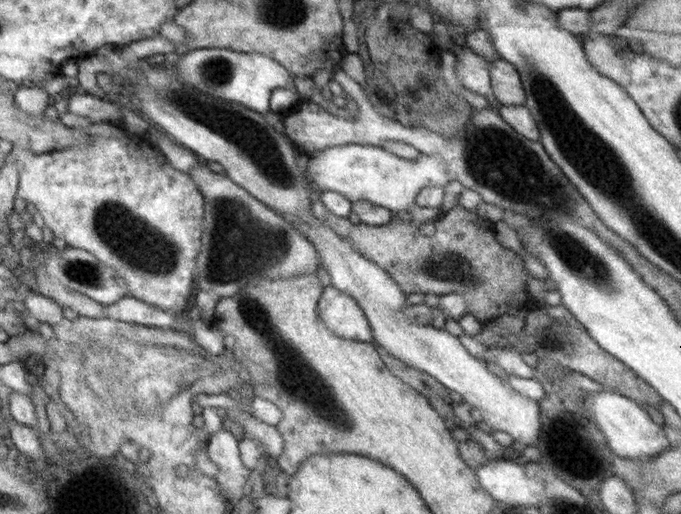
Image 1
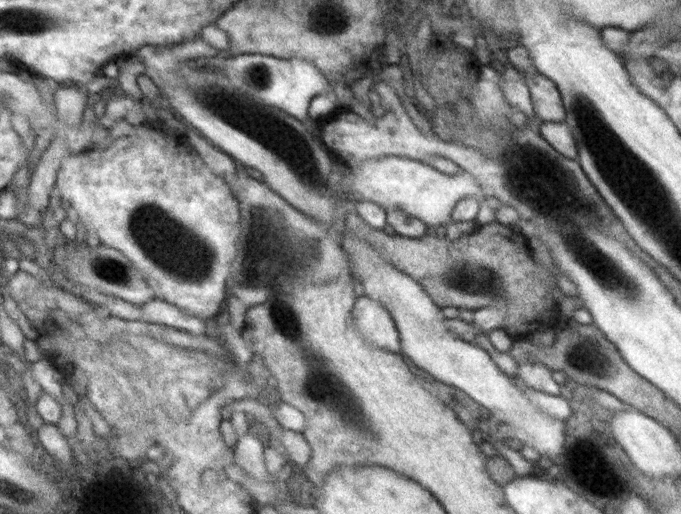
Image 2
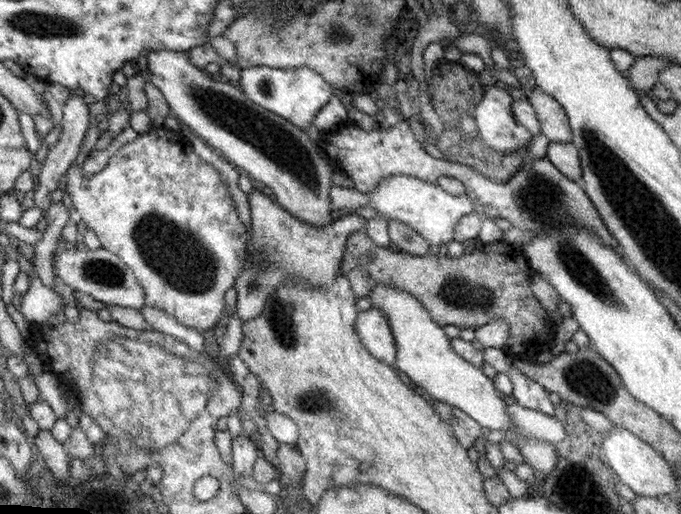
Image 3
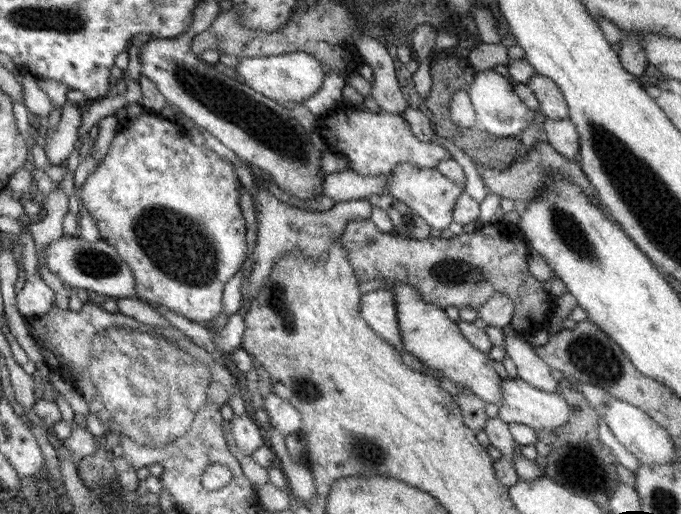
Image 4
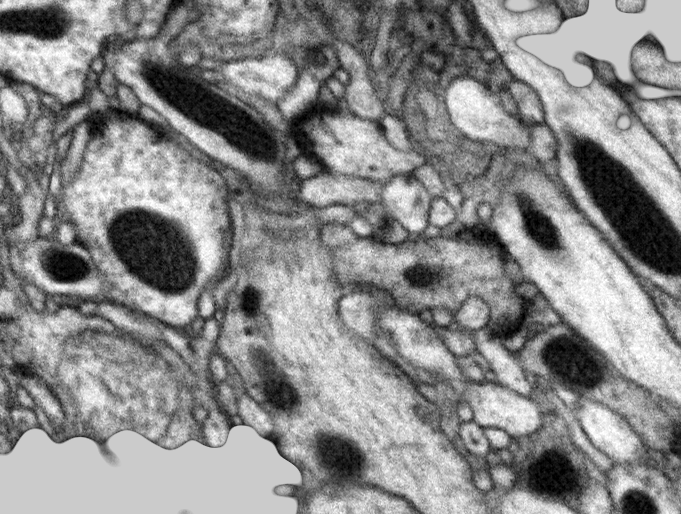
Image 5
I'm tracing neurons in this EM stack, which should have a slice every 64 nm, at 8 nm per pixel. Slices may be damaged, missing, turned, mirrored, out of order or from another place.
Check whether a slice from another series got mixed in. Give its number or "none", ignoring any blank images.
none

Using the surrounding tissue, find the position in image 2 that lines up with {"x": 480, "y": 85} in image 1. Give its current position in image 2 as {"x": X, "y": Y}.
{"x": 520, "y": 101}

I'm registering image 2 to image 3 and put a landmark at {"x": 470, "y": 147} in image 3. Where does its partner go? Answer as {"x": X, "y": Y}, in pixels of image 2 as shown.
{"x": 465, "y": 128}

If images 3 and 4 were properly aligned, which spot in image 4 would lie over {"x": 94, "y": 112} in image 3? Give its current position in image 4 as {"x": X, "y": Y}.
{"x": 88, "y": 106}

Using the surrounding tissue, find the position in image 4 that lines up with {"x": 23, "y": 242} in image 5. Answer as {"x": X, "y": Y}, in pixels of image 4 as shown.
{"x": 48, "y": 238}

